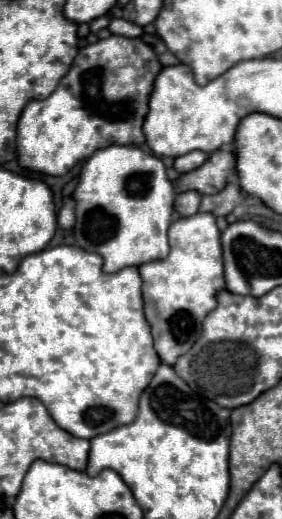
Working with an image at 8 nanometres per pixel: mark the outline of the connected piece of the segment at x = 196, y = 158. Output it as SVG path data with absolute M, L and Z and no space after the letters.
M192 151L192 153L186 153L186 155L180 155L174 159L174 169L178 173L188 173L196 167L200 167L204 161L206 161L206 153L204 151Z

